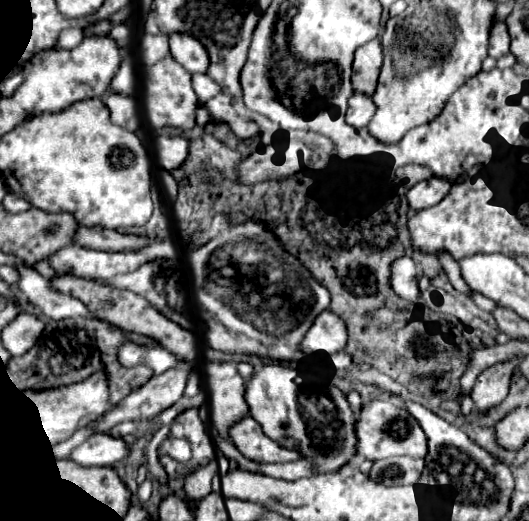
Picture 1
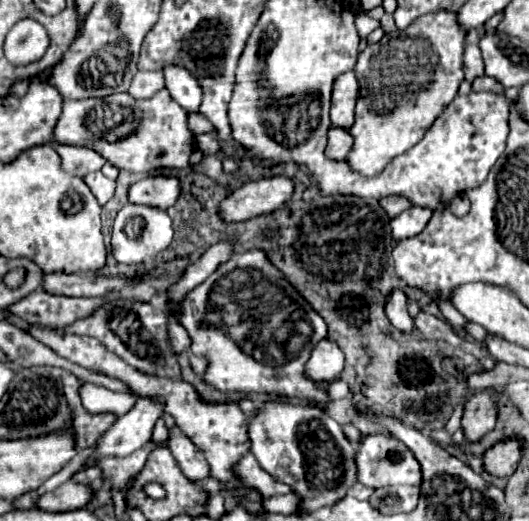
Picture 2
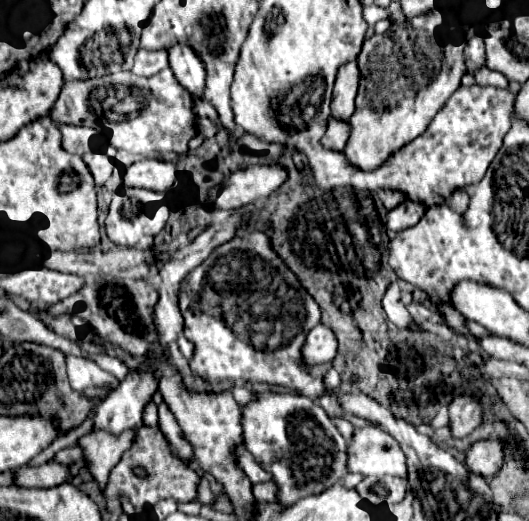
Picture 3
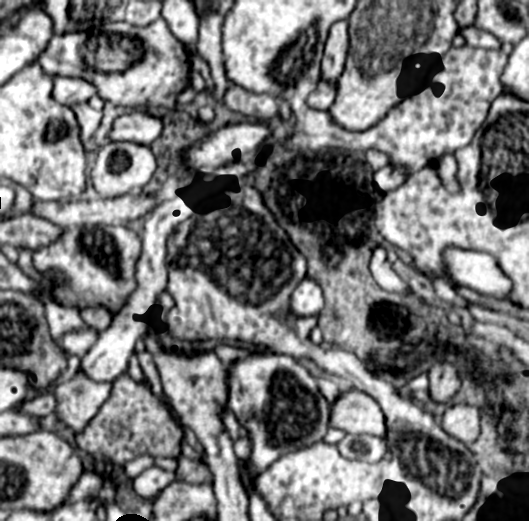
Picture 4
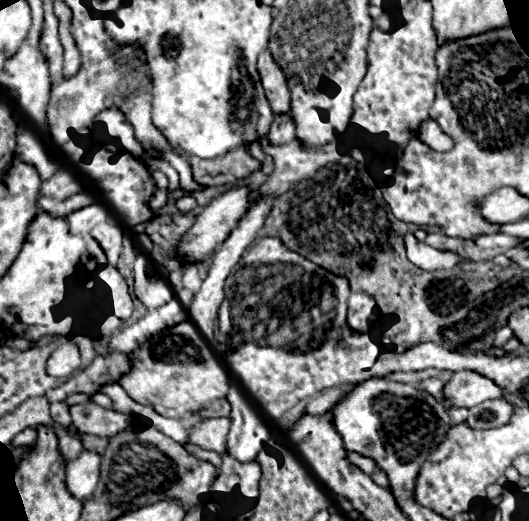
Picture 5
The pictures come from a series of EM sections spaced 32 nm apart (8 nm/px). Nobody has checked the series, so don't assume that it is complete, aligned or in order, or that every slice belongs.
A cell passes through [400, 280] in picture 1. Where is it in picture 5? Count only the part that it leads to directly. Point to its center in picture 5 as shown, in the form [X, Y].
[428, 257]

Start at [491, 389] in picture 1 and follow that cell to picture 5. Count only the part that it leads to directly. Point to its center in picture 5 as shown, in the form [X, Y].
[526, 324]

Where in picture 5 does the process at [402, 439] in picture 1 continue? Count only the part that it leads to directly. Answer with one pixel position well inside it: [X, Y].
[468, 390]

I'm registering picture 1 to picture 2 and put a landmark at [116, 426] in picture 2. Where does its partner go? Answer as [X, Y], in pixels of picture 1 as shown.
[148, 382]

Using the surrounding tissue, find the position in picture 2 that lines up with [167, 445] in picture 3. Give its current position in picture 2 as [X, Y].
[179, 463]

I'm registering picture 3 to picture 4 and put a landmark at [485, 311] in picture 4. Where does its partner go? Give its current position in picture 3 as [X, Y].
[501, 348]

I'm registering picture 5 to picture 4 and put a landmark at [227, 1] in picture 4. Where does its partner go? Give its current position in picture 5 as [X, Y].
[149, 94]

